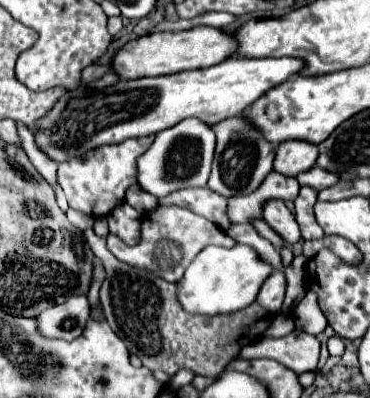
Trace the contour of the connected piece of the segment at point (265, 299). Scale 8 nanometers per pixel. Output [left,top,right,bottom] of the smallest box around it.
[255,271,285,315]

